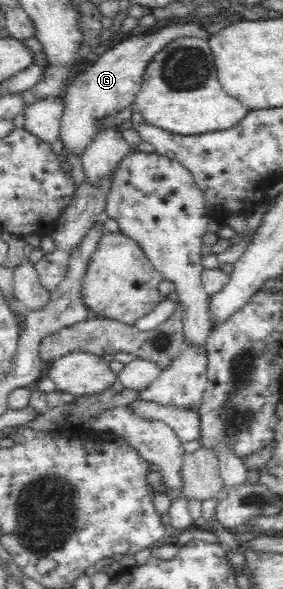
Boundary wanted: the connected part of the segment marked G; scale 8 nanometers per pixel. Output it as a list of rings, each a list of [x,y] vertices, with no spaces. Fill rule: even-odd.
[[[199,21],[190,24],[172,24],[156,30],[154,34],[130,36],[130,38],[124,36],[113,41],[112,46],[104,54],[97,56],[82,74],[78,74],[67,84],[66,92],[62,96],[65,107],[59,128],[59,139],[65,146],[65,152],[80,156],[100,130],[99,120],[133,105],[135,96],[143,84],[146,68],[158,52],[162,52],[166,46],[174,42],[181,41],[182,38],[209,41],[212,36],[204,30],[204,27]]]

